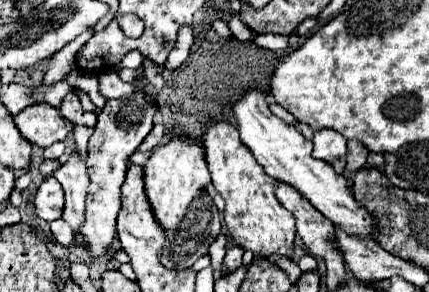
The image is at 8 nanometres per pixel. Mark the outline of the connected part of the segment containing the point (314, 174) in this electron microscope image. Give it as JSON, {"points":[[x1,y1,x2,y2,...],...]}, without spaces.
{"points":[[259,90,247,92,235,106,233,106,233,116,237,120,237,130,241,134,241,142,253,152,255,160,263,166,263,170,295,190,299,190,325,218,329,218,335,226,343,226,349,234,359,234,363,236,375,236,375,220,367,210,359,208,351,188,347,186,347,178,335,174,327,162,319,162,311,156,313,142,305,140,295,126,285,124,281,118,277,118,265,100,265,94]]}

